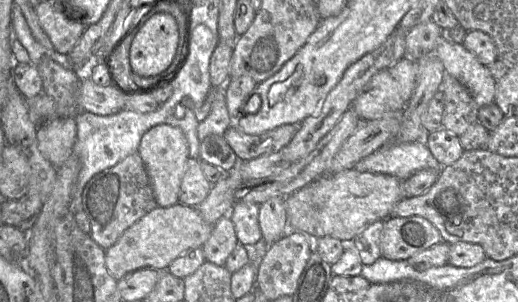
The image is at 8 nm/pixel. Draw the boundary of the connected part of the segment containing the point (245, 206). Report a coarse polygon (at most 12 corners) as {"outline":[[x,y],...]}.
{"outline":[[235,202],[228,213],[239,243],[262,239],[259,205]]}

